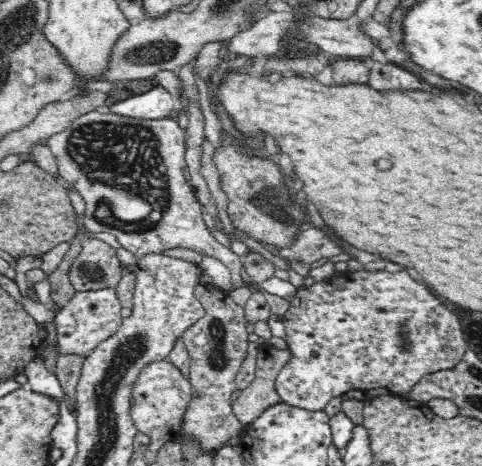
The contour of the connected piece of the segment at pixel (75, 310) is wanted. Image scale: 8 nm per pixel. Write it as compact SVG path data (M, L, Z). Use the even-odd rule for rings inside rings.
M115 287L75 291L73 298L54 316L60 355L87 358L99 344L107 342L111 336L117 334L124 320L121 317L121 308Z

